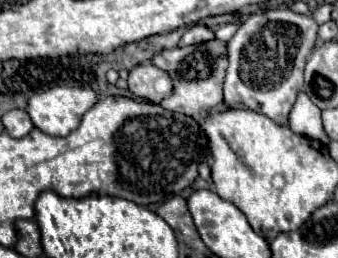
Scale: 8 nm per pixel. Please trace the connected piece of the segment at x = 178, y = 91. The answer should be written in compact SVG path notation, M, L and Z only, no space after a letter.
M211 39L201 45L191 47L175 47L157 53L151 59L153 65L161 67L173 79L173 95L161 101L167 111L185 113L189 117L199 117L201 113L213 109L217 103L223 101L223 81L227 69L227 43L219 39Z

